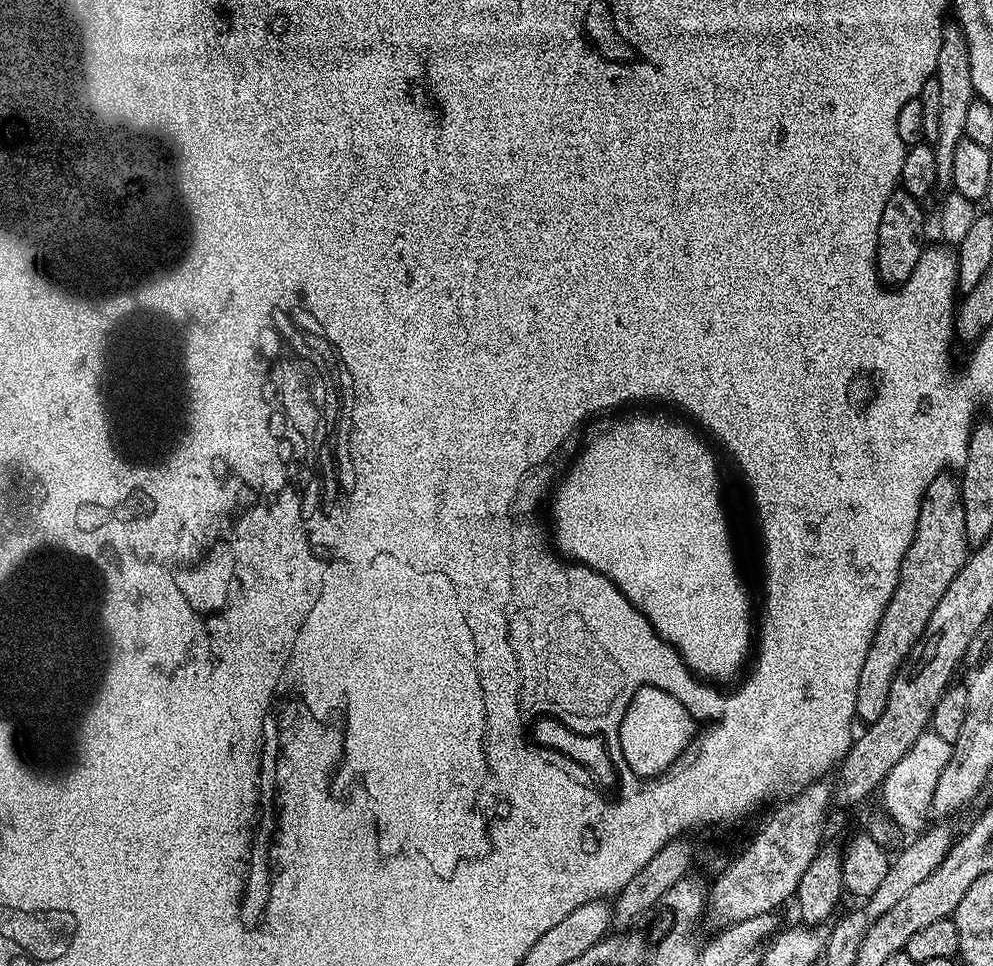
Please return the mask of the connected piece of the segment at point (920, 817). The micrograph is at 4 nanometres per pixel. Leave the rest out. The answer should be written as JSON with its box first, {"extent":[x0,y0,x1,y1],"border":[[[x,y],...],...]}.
{"extent":[882,730,952,834],"border":[[[925,730],[918,738],[918,742],[914,742],[914,746],[910,746],[910,750],[906,750],[902,758],[898,758],[894,770],[886,774],[882,785],[882,793],[884,792],[882,808],[901,833],[920,834],[929,827],[934,789],[938,787],[938,778],[942,775],[946,762],[950,762],[951,753],[952,744],[946,742],[946,738],[938,738],[938,734]]]}

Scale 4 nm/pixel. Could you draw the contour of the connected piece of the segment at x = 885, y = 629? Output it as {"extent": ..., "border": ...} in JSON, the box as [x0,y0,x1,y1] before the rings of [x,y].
{"extent":[857,474,969,718],"border":[[[941,474],[924,492],[916,533],[910,542],[910,550],[906,550],[906,558],[902,558],[898,586],[882,614],[882,622],[878,622],[866,662],[862,662],[862,674],[858,674],[857,717],[874,718],[886,710],[886,698],[890,698],[890,682],[894,682],[894,674],[898,674],[922,630],[926,630],[926,622],[930,622],[934,606],[938,606],[942,594],[946,594],[946,586],[954,582],[969,555],[959,479],[952,474]]]}

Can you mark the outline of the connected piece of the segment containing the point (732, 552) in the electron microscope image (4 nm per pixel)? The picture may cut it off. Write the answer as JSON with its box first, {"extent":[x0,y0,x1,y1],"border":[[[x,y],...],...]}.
{"extent":[550,412,754,661],"border":[[[640,412],[637,416],[620,415],[624,414],[597,419],[591,425],[593,428],[589,432],[587,429],[586,439],[578,455],[563,473],[559,483],[555,485],[556,497],[552,500],[552,528],[550,524],[550,536],[555,547],[569,561],[587,564],[589,568],[600,572],[617,586],[636,584],[634,600],[639,605],[640,612],[659,636],[667,637],[668,632],[672,632],[670,643],[684,661],[688,660],[688,652],[750,652],[754,644],[752,600],[748,597],[748,584],[744,581],[744,572],[740,569],[739,558],[736,557],[736,540],[732,537],[732,524],[728,521],[728,512],[724,509],[724,496],[720,493],[720,468],[716,465],[715,454],[712,453],[713,445],[695,427],[687,428],[686,425],[679,424],[676,420],[667,420],[664,416],[651,416],[648,412]]]}

